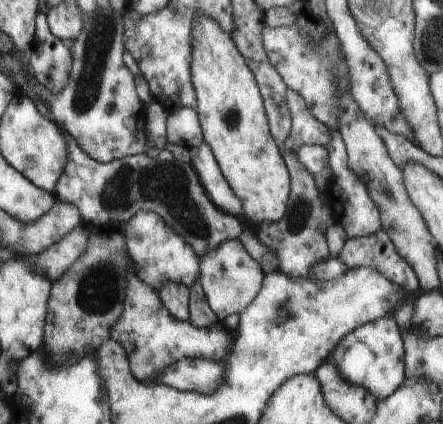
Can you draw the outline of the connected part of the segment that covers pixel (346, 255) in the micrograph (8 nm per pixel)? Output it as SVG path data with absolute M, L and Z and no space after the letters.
M377 231L365 237L347 239L339 259L349 267L371 267L379 275L385 275L391 283L399 285L407 293L421 293L415 271L405 263L401 255L397 255L391 239L385 231Z

